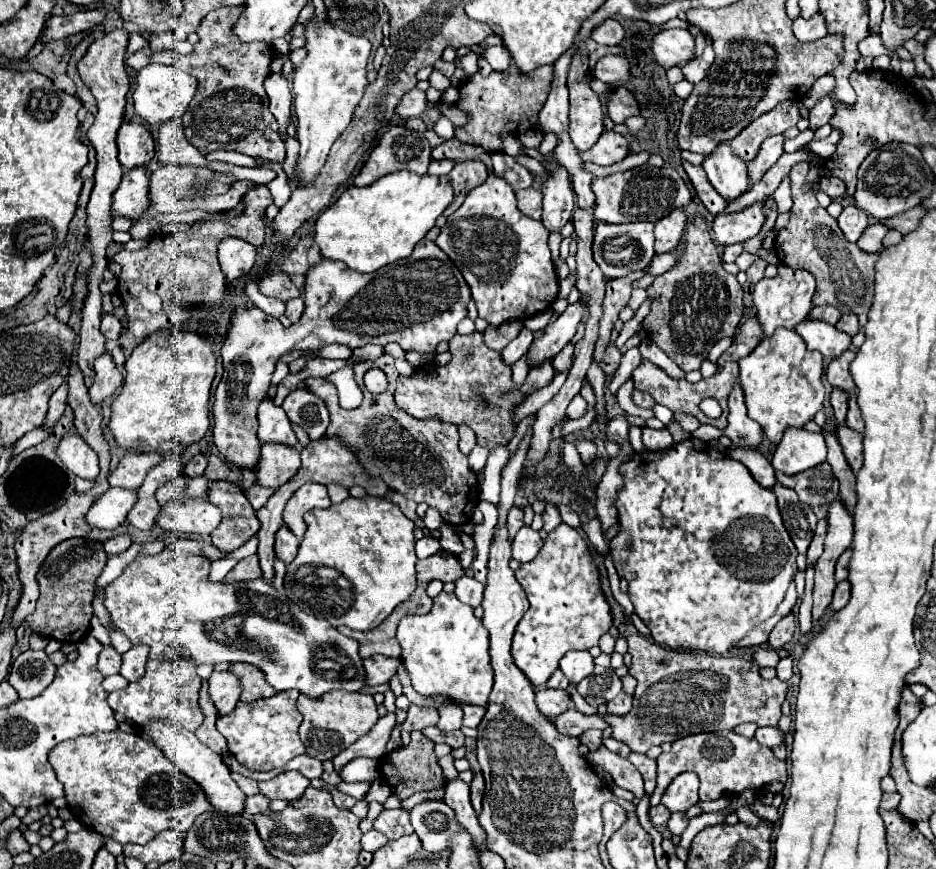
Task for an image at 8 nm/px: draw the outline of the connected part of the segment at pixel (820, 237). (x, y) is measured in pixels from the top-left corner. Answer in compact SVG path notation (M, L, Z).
M806 161L796 163L788 177L790 177L790 195L792 195L792 209L790 221L786 227L778 231L774 249L782 265L792 269L806 269L814 275L818 283L818 295L814 305L834 305L842 313L868 313L874 297L874 263L878 261L880 253L866 253L858 245L850 243L844 233L840 231L836 219L828 215L816 201L814 189L804 193L804 181L810 165Z

